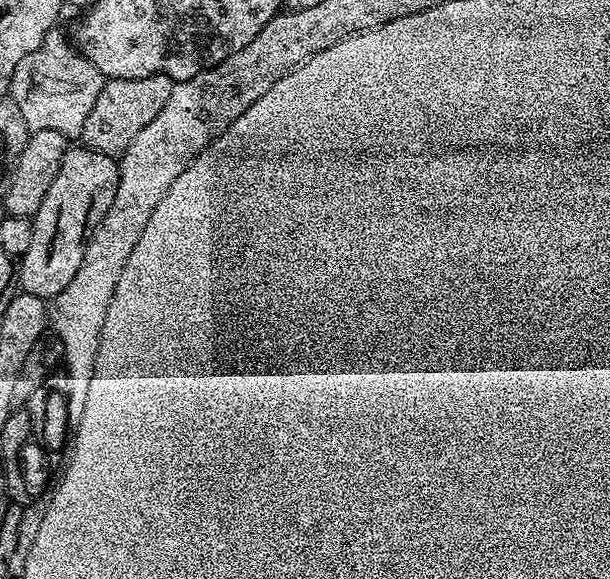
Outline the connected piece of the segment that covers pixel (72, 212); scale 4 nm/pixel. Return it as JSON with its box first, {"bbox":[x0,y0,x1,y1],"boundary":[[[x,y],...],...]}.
{"bbox":[19,146,119,301],"boundary":[[[86,146],[68,147],[65,158],[61,162],[61,170],[57,170],[57,178],[53,178],[53,186],[45,193],[45,202],[35,212],[31,220],[33,238],[29,241],[29,251],[19,267],[19,286],[22,291],[50,301],[69,282],[73,282],[73,274],[81,267],[81,258],[85,258],[85,246],[91,239],[91,231],[105,218],[109,206],[113,206],[113,198],[117,194],[119,181],[119,160],[114,156],[106,156]]]}

